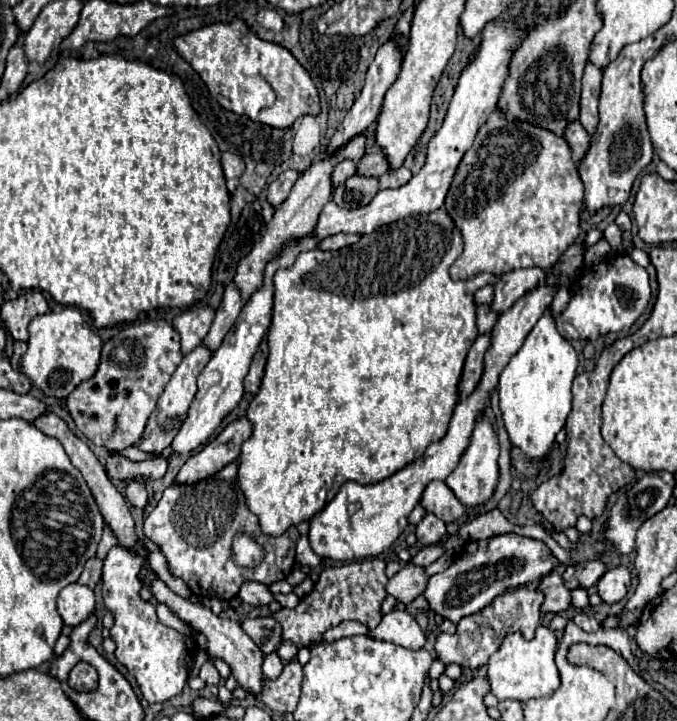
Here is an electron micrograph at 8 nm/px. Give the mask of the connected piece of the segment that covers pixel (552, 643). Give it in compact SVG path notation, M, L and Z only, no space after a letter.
M538 626L536 636L532 640L524 640L520 632L508 634L486 664L488 668L486 678L490 682L490 692L498 700L530 700L552 694L560 686L558 668L554 664L556 646L558 640L554 632L546 626Z

